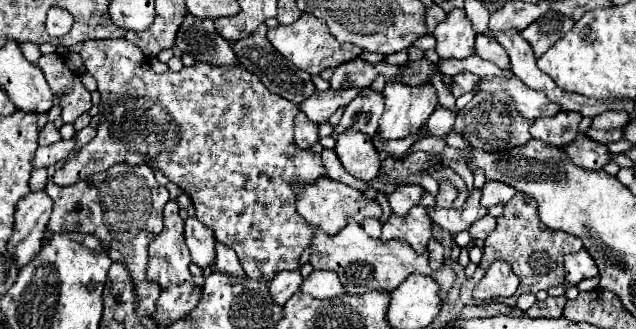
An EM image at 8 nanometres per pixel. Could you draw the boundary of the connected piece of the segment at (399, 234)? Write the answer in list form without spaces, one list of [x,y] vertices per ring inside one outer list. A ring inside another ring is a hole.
[[[424,206],[412,208],[406,216],[392,214],[386,224],[382,224],[380,240],[404,240],[408,242],[418,254],[426,250],[428,240],[432,238],[432,220],[426,214]]]

